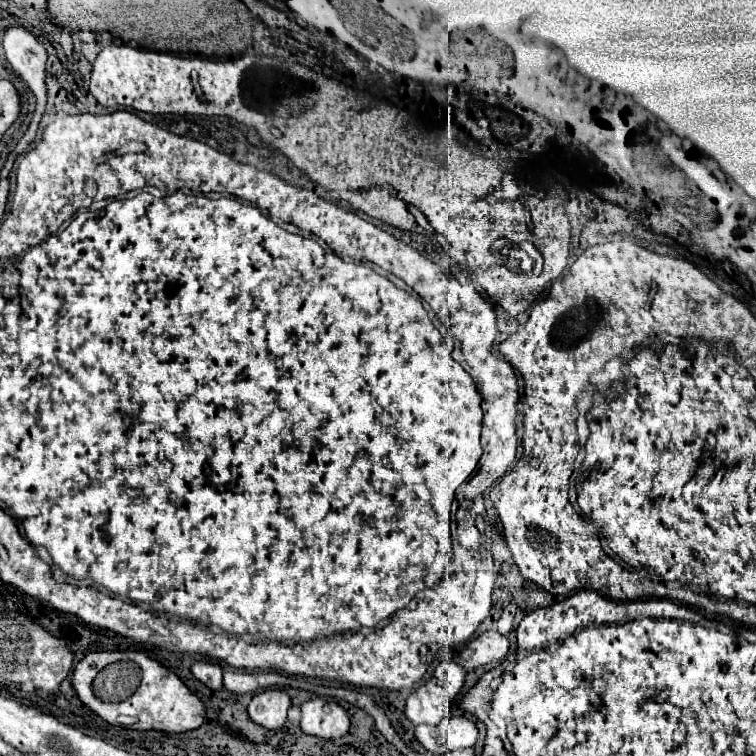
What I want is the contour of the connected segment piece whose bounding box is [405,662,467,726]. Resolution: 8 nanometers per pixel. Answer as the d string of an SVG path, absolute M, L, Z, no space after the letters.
M441 662L433 678L419 686L405 706L405 716L413 724L439 724L451 712L451 706L465 682L465 670L457 662Z

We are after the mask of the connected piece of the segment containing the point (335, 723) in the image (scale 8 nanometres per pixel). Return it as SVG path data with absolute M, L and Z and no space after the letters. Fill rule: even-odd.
M315 696L301 706L301 730L319 738L339 738L349 730L349 716L343 706L329 702L323 696ZM329 706L329 710L325 708Z

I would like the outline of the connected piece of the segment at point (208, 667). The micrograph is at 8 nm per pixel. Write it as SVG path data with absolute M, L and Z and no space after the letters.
M195 662L193 664L193 676L207 684L211 690L221 690L223 688L223 670L217 662Z

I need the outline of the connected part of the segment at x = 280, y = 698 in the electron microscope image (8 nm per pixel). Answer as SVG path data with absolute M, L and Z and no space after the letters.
M267 688L253 696L247 710L253 722L261 724L267 730L277 730L285 724L289 708L291 708L291 698L285 690Z

